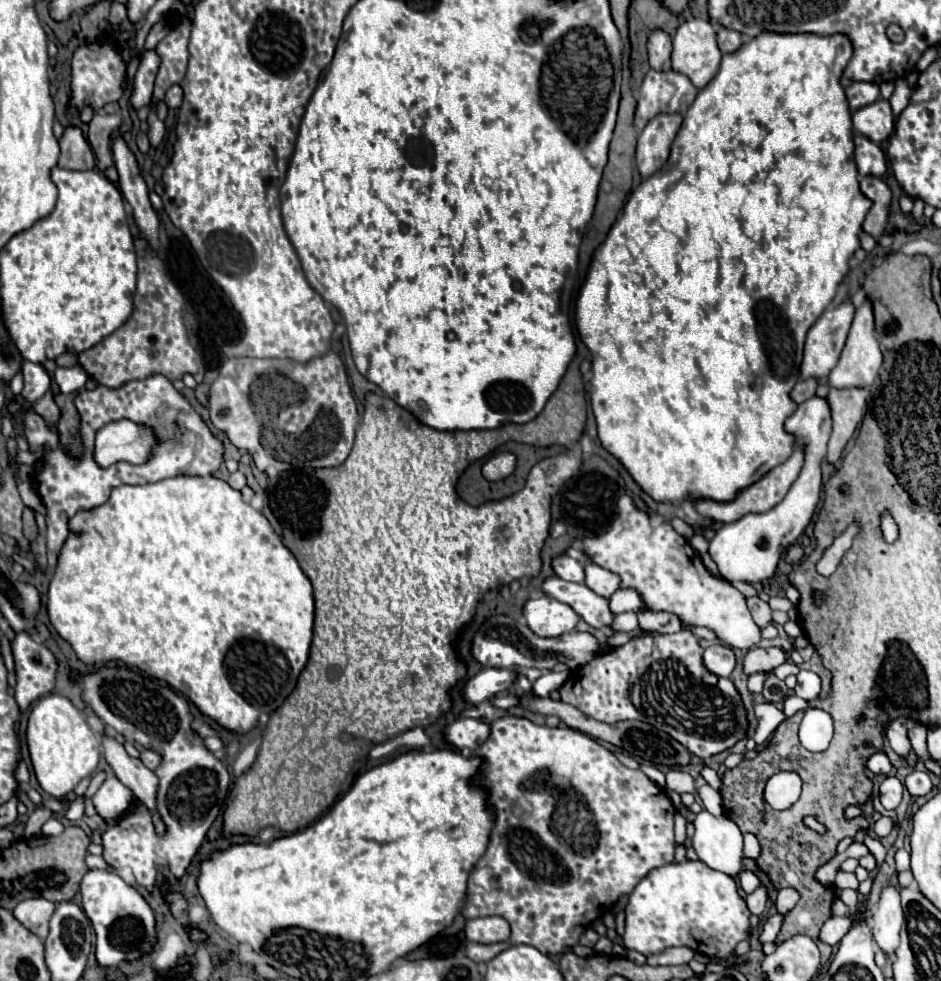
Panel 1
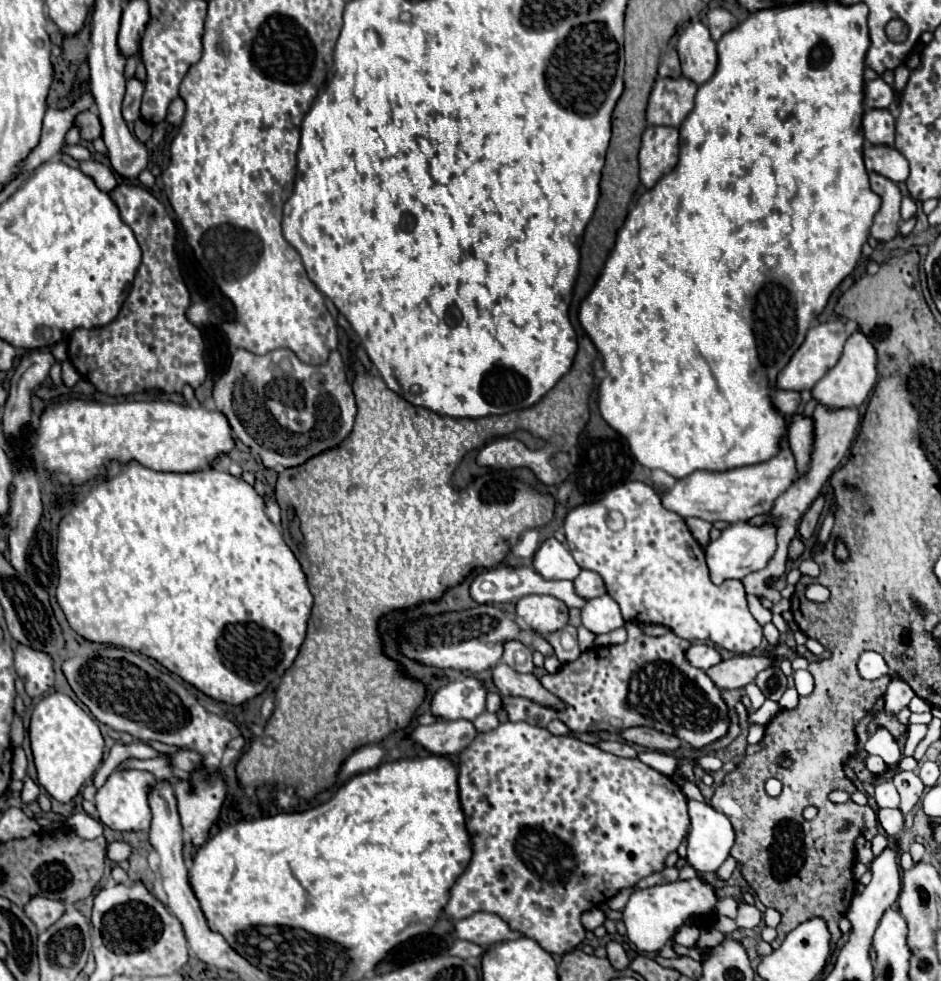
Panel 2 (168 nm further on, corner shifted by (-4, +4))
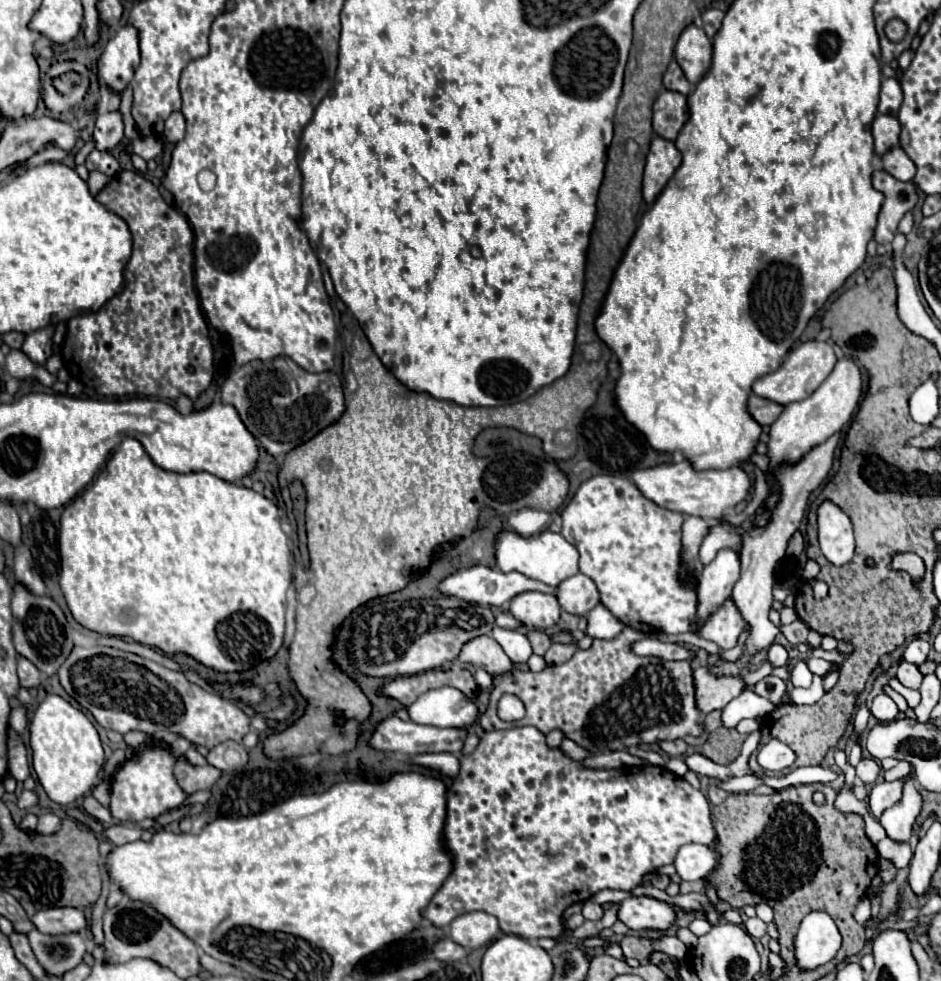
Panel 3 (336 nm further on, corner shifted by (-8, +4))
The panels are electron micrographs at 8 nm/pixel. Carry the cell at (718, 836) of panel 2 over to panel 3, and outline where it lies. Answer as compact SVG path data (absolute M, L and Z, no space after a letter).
M687 844L687 846L679 848L679 852L673 860L673 866L675 866L677 874L681 876L681 880L701 880L717 864L715 858L717 856L709 846Z

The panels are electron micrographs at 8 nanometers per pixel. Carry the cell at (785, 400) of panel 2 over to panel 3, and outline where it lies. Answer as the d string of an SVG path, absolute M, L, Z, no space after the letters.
M755 394L749 396L747 400L747 412L751 414L751 418L755 418L755 422L759 422L761 426L769 426L775 422L775 418L781 414L783 406L775 404L775 402L769 402L769 400L763 400Z

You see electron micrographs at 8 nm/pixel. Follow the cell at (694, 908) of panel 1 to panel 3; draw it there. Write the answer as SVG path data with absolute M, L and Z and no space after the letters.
M647 896L627 898L619 902L617 910L617 918L631 930L667 930L675 922L675 914L675 908L671 908L667 902Z

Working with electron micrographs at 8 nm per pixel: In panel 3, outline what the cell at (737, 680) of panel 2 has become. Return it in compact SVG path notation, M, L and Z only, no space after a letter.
M707 666L693 670L695 678L695 704L703 714L713 710L723 710L733 698L737 698L743 690L743 678L717 678L709 672Z

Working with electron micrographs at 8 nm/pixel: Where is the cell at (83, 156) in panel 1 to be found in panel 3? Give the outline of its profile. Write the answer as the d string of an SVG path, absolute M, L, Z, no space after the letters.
M91 172L91 176L89 176L89 180L87 180L87 186L89 186L89 190L91 190L91 194L97 194L107 182L109 182L111 178L109 176L105 176L105 174L101 174L101 172Z

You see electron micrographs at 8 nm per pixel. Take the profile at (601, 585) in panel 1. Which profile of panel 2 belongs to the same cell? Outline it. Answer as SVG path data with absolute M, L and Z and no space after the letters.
M581 570L581 574L573 580L573 584L577 594L585 600L603 596L607 592L607 588L603 586L603 578L599 578L599 574L595 574L593 570Z

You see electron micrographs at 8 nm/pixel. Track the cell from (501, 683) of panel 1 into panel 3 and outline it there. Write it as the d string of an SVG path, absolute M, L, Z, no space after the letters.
M449 686L421 694L413 704L407 706L407 714L411 722L423 726L435 728L472 726L480 738L485 733L478 721L477 704L463 696L459 690Z

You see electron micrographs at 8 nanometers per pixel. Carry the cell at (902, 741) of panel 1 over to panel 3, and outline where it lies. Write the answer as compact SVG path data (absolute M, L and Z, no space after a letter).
M905 660L899 662L899 668L897 668L897 674L895 676L899 678L899 682L903 686L913 688L913 690L917 690L921 686L921 680L923 680L923 674L917 670L917 666L915 664L909 664Z

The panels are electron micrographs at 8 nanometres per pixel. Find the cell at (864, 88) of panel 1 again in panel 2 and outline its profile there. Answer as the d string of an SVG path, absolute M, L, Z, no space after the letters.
M881 78L869 80L865 84L865 94L863 94L863 104L867 108L889 108L895 100L895 92L889 84L885 84Z

